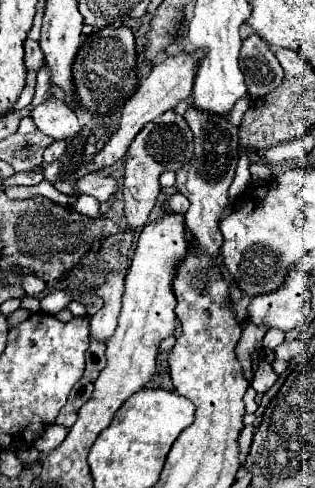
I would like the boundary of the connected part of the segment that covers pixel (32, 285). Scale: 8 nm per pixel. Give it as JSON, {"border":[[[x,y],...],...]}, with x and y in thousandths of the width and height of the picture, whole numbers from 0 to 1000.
{"border":[[[70,561],[70,586],[76,586],[83,602],[108,607],[108,602],[127,602],[146,590],[146,578],[127,574],[127,570],[108,570],[102,561]]]}

